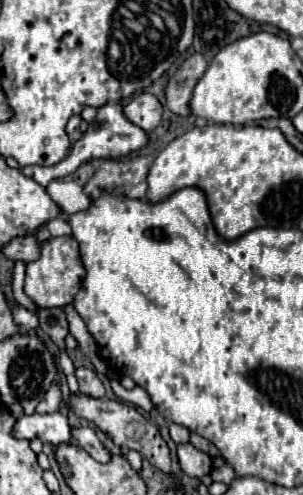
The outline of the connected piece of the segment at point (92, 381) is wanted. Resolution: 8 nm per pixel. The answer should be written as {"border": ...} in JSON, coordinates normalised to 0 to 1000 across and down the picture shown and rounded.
{"border":[[[254,743],[248,752],[254,768],[261,768],[261,792],[307,800],[307,804],[340,804],[347,800],[347,780],[333,776],[333,768],[320,764],[314,747],[294,743]]]}

